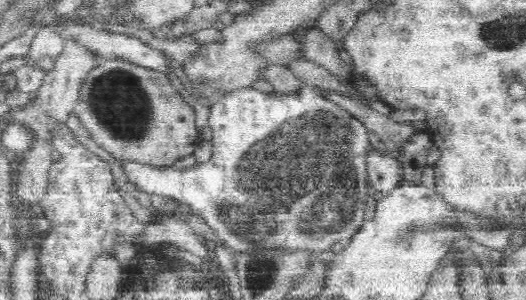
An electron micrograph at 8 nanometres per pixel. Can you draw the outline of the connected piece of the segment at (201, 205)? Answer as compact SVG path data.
M300 81L299 89L295 93L265 93L252 87L239 88L229 92L221 99L214 100L210 107L209 128L212 130L213 152L207 161L198 162L197 165L178 167L171 166L153 167L135 163L124 164L124 172L129 182L137 186L141 191L150 195L157 195L175 202L185 203L190 211L197 217L205 220L207 227L215 231L222 243L232 247L236 251L253 248L253 241L259 247L300 247L300 249L315 249L317 251L329 250L333 243L343 237L351 237L362 226L363 197L367 195L368 186L368 156L372 146L369 141L369 130L365 124L357 120L348 109L341 107L332 99L328 99L327 92L317 85Z

